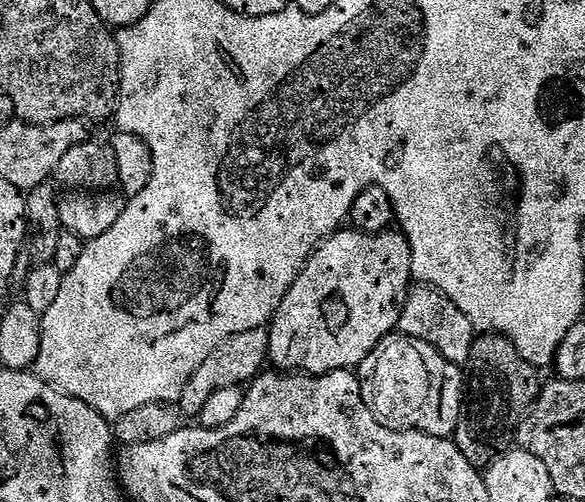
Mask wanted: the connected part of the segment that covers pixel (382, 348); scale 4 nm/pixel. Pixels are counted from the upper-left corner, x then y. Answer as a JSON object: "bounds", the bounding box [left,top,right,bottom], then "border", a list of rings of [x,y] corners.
{"bounds":[356,331,463,438],"border":[[[394,331],[377,344],[363,359],[363,363],[356,370],[361,381],[361,394],[367,407],[375,415],[379,423],[388,429],[398,431],[412,431],[426,433],[432,437],[452,438],[461,421],[461,407],[463,404],[463,369],[460,365],[452,365],[435,347],[423,343],[414,337],[406,337]]]}

